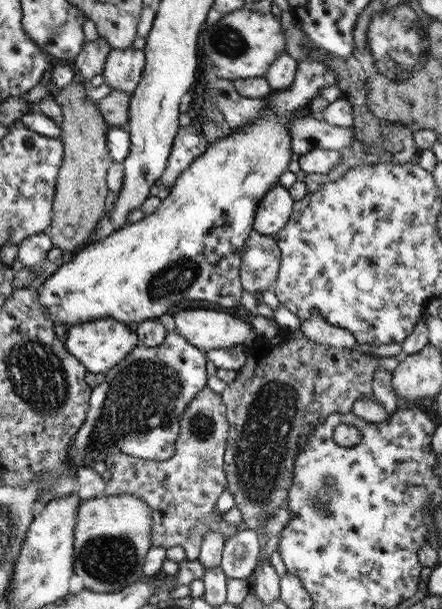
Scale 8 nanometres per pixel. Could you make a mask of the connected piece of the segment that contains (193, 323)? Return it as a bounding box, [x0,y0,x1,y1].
[174,309,255,352]

